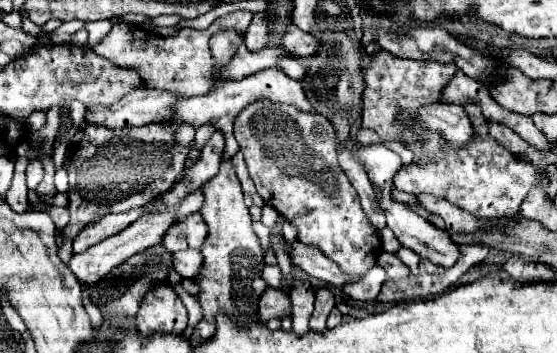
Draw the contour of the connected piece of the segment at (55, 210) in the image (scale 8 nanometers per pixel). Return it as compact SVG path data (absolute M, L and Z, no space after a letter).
M53 206L53 208L49 210L49 216L53 218L53 222L55 222L55 226L57 226L59 230L69 224L69 210L67 210L67 208Z

